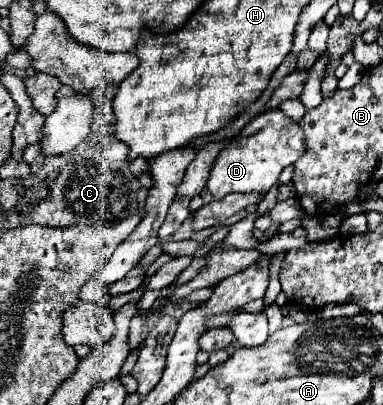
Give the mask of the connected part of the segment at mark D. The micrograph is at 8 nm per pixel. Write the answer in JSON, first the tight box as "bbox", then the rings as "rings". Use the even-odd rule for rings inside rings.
{"bbox":[207,109,305,199],"rings":[[[281,109],[273,113],[259,113],[249,121],[235,137],[235,143],[225,147],[217,157],[207,189],[215,199],[223,199],[229,193],[267,193],[279,179],[287,165],[293,165],[305,153],[305,135],[299,123],[289,119]]]}

